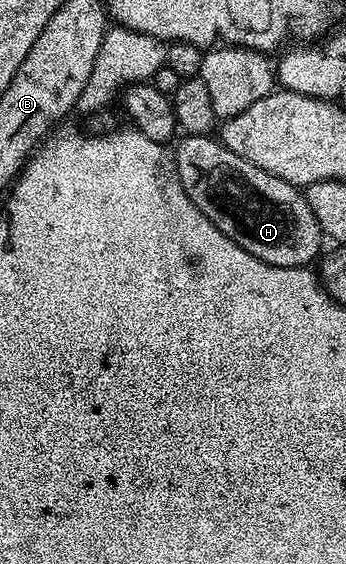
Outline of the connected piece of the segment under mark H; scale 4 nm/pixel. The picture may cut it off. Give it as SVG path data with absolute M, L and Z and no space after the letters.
M188 134L181 139L183 142L179 144L178 150L173 151L174 168L176 177L180 180L182 191L188 192L190 203L196 204L199 215L208 220L212 220L213 226L220 228L220 232L224 232L224 236L228 236L236 244L240 244L240 248L244 248L244 252L252 252L252 256L256 256L260 260L264 260L273 266L304 266L309 267L310 261L314 257L319 257L318 249L324 243L324 235L320 224L316 220L316 216L312 216L312 208L308 208L308 200L305 193L299 187L288 184L280 176L272 176L272 172L264 172L264 168L256 168L256 164L252 164L248 160L244 160L240 156L236 156L236 152L228 149L222 141L210 134Z

